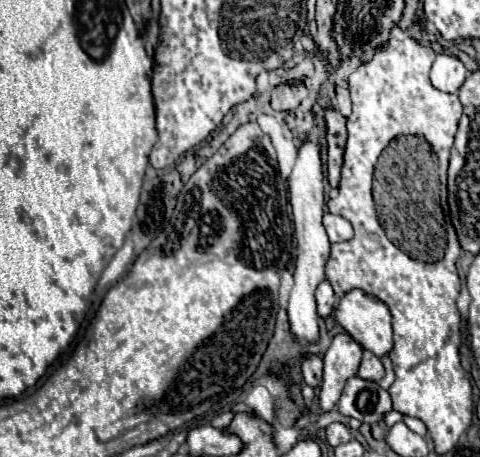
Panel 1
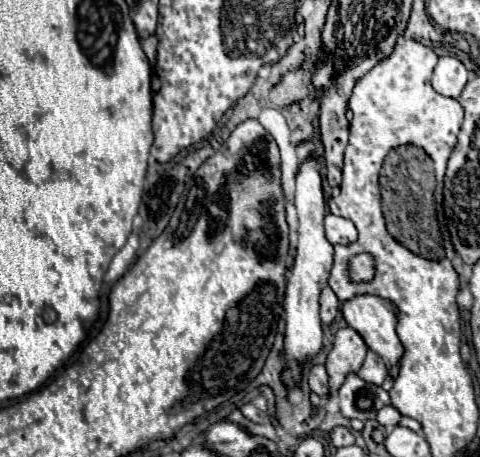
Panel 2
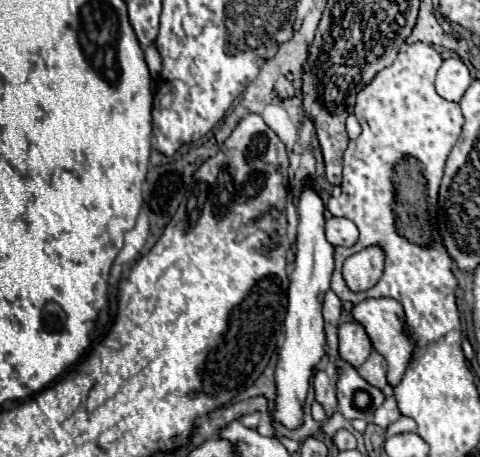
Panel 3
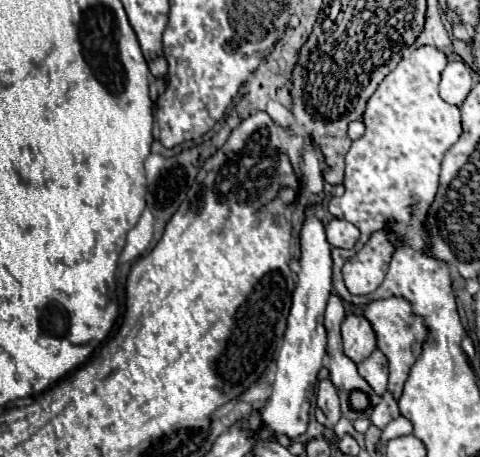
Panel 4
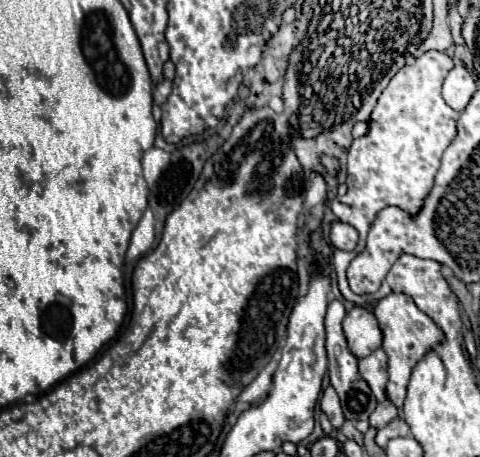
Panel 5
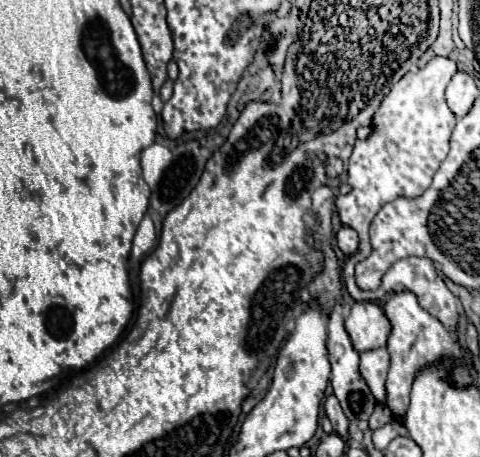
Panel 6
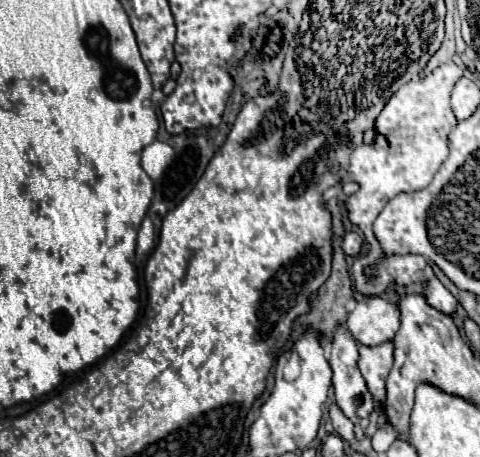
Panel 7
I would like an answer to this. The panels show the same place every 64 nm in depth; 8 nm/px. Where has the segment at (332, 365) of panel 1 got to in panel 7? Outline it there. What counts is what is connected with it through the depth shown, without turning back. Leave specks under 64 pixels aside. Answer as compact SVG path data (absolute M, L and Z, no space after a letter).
M362 296L348 314L346 328L366 346L388 342L400 328L400 306L380 296Z

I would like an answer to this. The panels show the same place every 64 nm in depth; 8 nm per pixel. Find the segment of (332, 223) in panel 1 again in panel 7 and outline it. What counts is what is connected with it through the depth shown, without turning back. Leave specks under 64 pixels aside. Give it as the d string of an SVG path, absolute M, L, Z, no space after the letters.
M348 232L348 234L344 236L342 248L344 248L344 252L346 252L350 258L358 258L358 256L362 254L362 242L364 242L364 238L362 238L360 234Z

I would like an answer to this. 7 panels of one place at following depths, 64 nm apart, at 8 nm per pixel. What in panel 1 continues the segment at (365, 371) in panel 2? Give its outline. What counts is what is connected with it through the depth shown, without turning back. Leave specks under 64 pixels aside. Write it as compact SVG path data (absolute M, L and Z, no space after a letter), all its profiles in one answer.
M366 350L364 356L362 356L362 364L360 364L360 368L358 368L358 376L364 378L364 380L380 382L380 380L384 378L384 366L382 366L380 358Z

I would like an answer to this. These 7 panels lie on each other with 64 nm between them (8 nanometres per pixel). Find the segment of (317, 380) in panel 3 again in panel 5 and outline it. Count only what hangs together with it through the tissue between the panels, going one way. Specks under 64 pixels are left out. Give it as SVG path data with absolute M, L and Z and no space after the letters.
M332 386L324 390L322 400L320 400L320 408L322 408L322 412L330 418L332 426L334 426L336 430L340 430L340 428L342 428L342 424L344 424L344 414L342 414L340 400L338 400L338 396L336 396L336 392L334 392L334 388L332 388Z

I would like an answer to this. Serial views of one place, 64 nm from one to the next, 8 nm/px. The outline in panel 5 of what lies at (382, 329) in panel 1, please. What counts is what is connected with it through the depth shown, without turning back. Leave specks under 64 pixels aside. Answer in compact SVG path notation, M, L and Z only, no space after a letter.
M388 294L386 298L382 298L376 304L374 314L376 314L380 326L384 328L382 350L388 354L388 374L390 374L390 380L388 380L388 386L386 386L386 394L388 394L388 400L398 410L402 410L412 368L432 348L436 348L438 344L444 342L444 332L440 332L440 328L434 324L434 320L428 314L420 312L420 308L416 308L414 300L410 296L404 296L404 294Z

